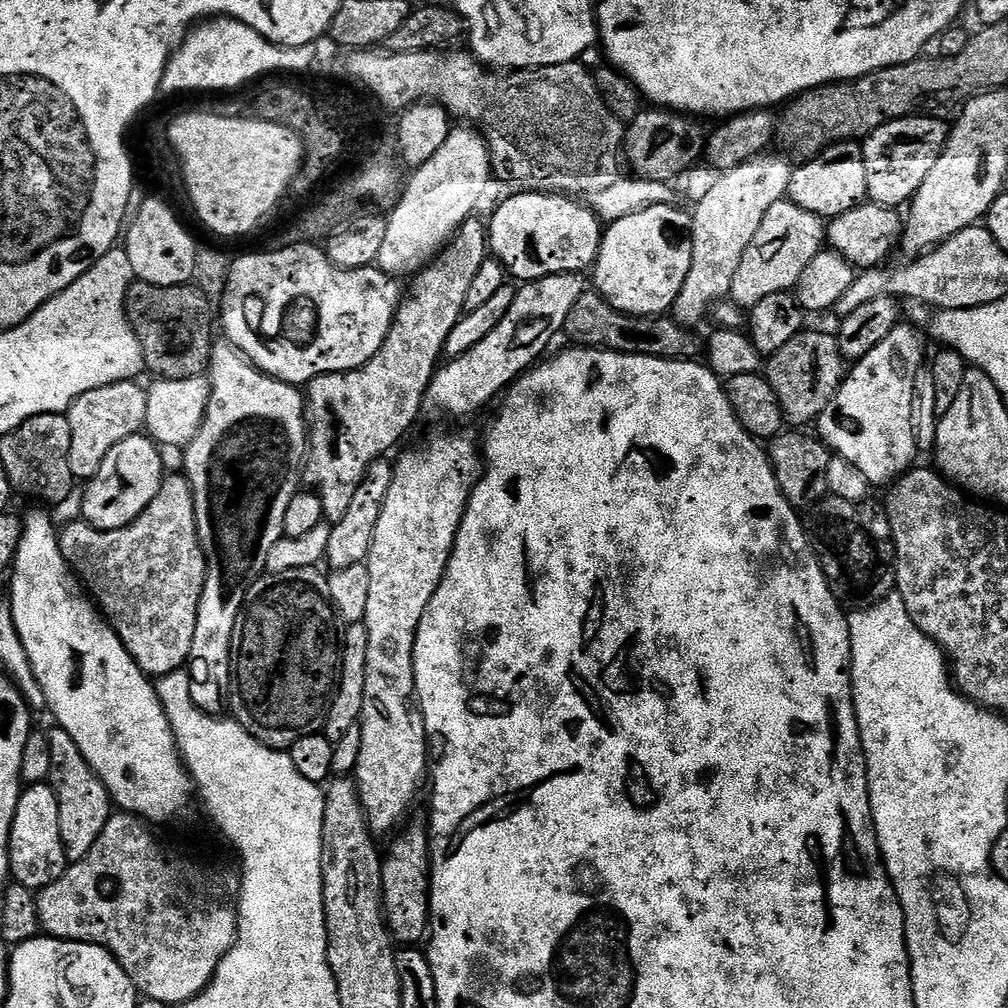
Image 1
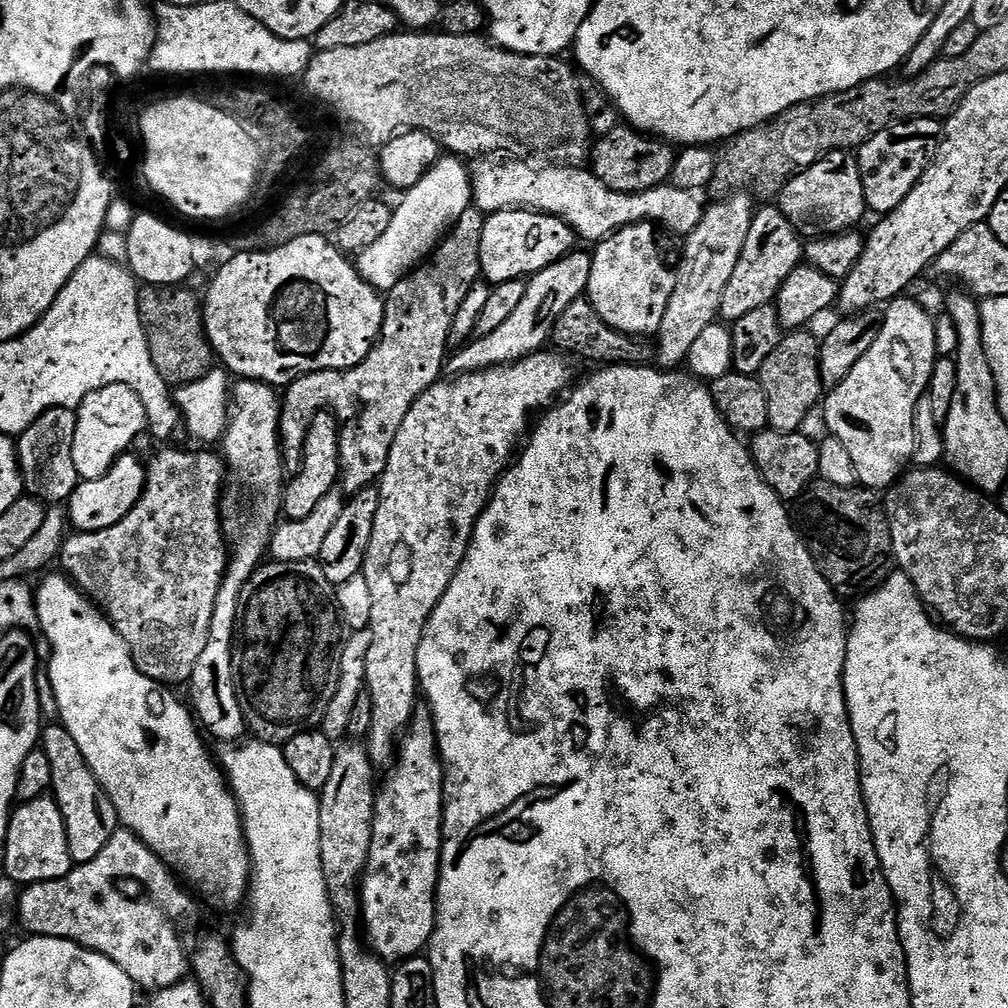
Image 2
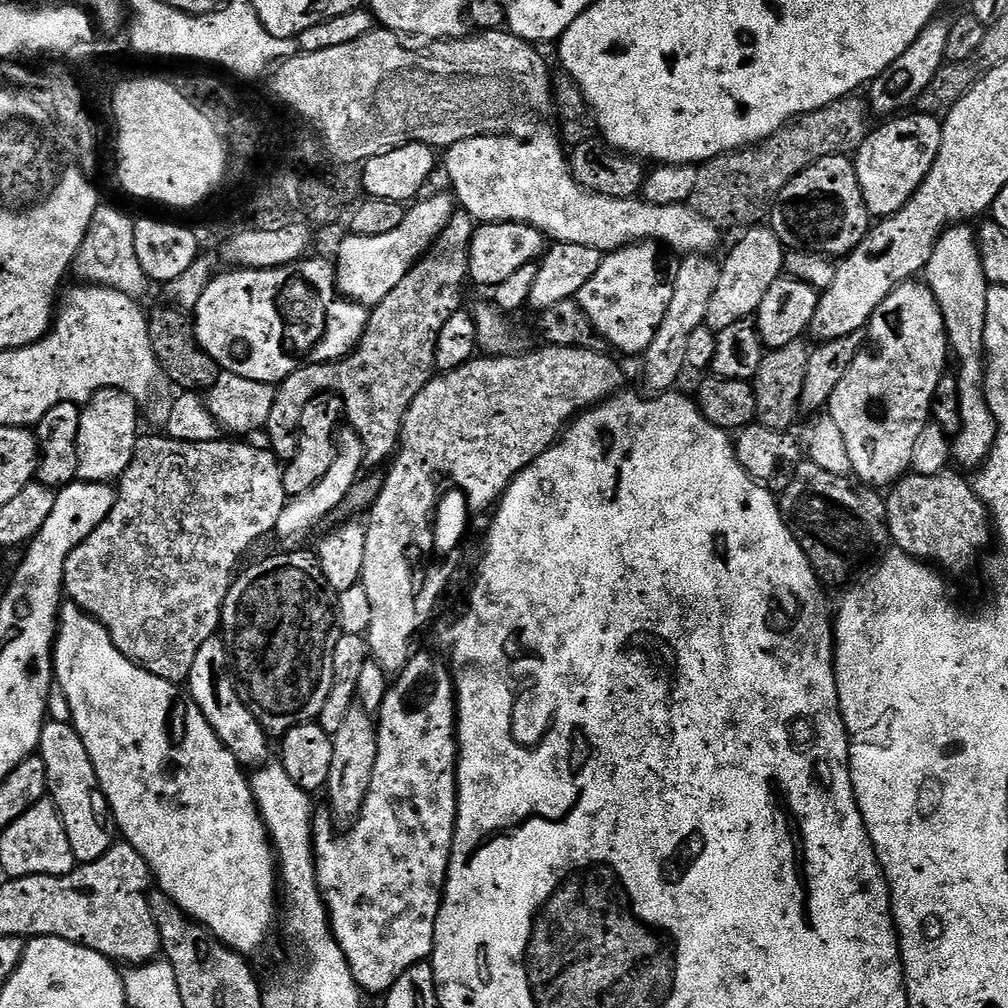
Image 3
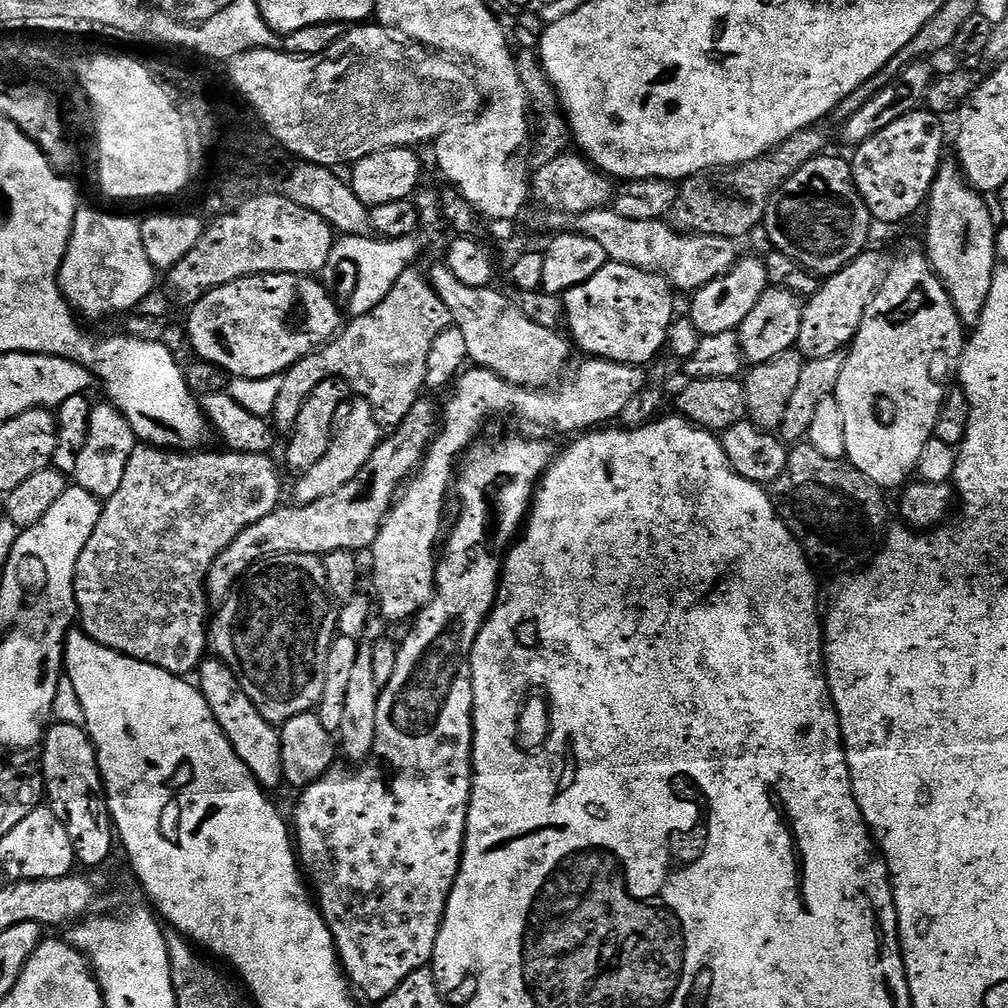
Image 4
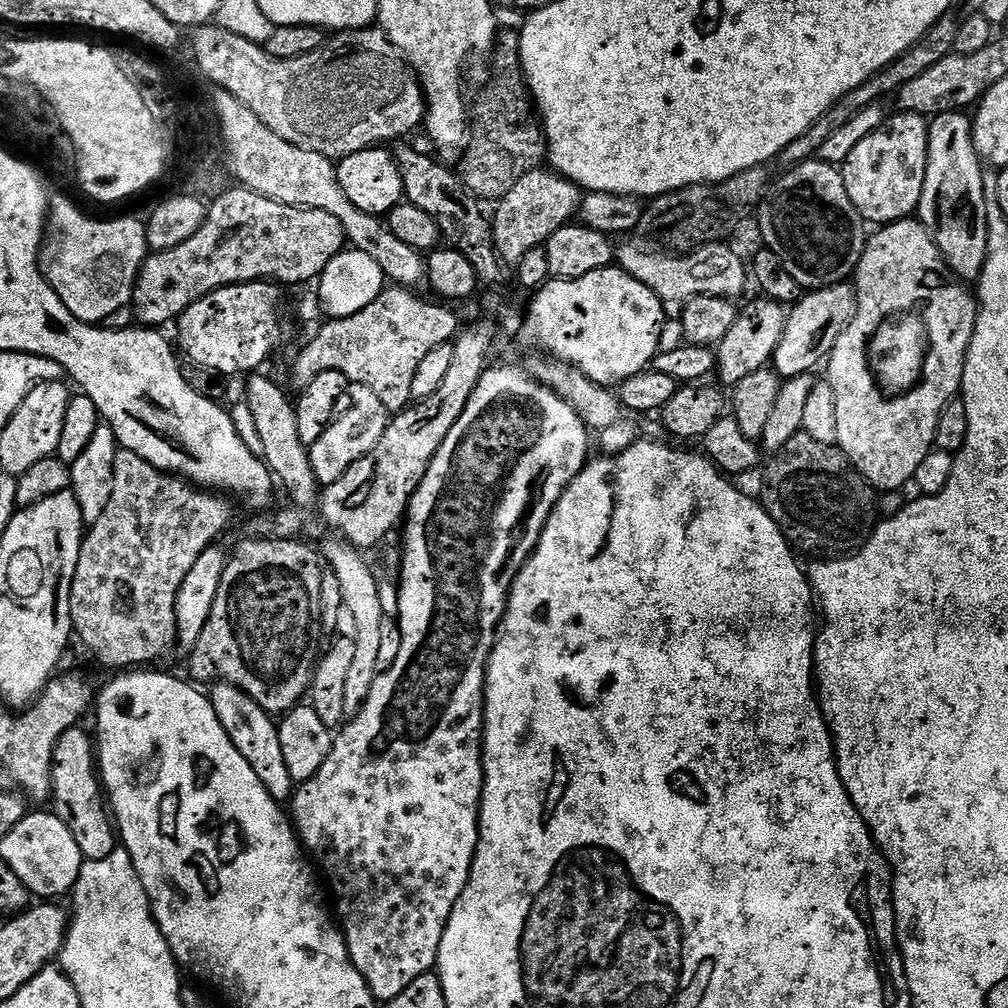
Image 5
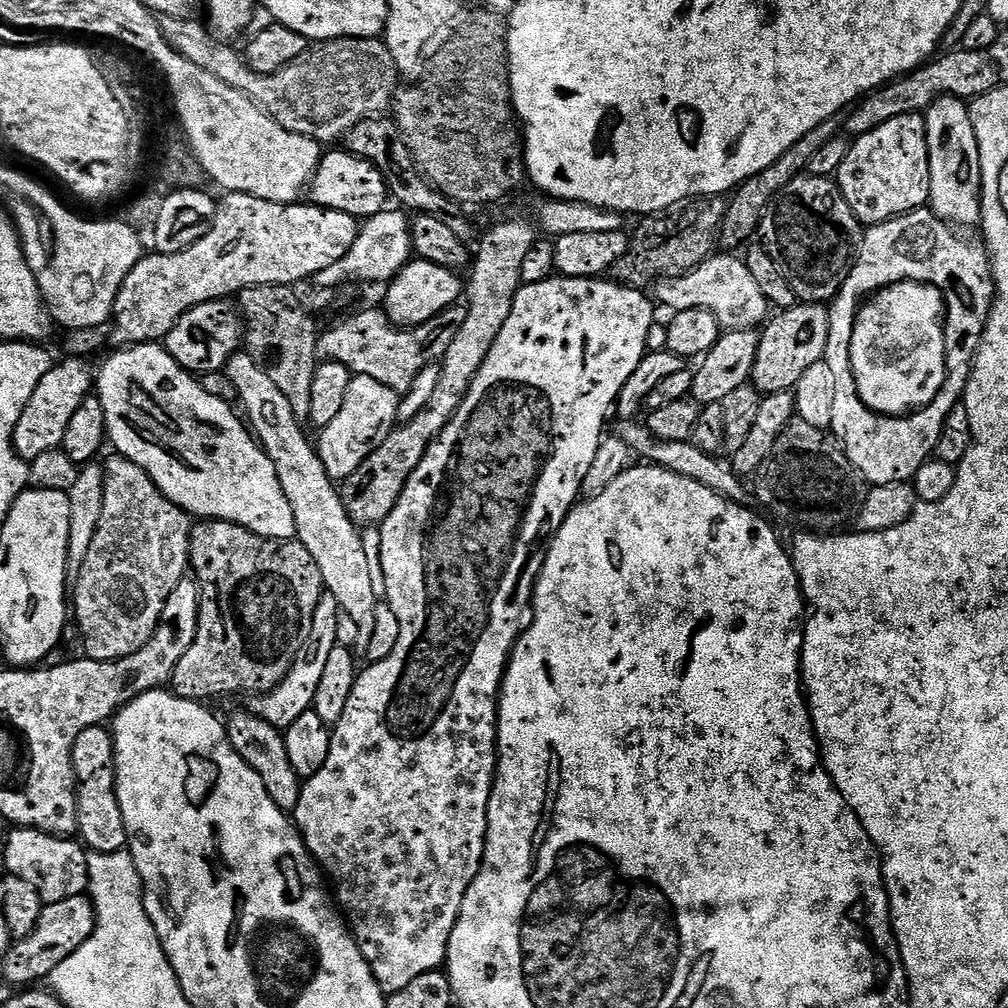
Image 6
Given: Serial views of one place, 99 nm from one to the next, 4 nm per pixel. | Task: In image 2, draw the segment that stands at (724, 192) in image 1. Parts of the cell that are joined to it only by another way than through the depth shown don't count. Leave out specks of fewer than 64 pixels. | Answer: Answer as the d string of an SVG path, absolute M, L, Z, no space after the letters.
M733 194L720 199L715 202L717 204L709 203L704 209L704 217L702 222L698 222L696 229L690 233L687 233L686 239L688 240L684 244L684 257L680 260L680 268L678 264L678 271L676 272L676 285L674 286L674 294L670 294L670 303L666 306L665 317L662 318L662 325L659 326L659 330L656 335L656 345L657 345L657 365L664 370L674 370L680 365L683 365L687 359L690 352L690 348L694 346L694 341L702 334L702 331L708 327L708 325L715 323L717 321L718 315L720 313L720 307L722 306L722 294L726 290L726 286L730 282L730 277L734 274L734 266L738 266L738 258L742 254L742 246L746 246L746 234L750 234L750 226L752 225L752 218L754 215L754 207L752 208L753 197L748 194Z

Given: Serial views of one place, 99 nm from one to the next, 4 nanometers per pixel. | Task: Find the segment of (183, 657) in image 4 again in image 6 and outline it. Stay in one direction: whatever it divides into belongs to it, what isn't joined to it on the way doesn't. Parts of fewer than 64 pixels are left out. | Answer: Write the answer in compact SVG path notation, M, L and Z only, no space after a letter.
M112 454L108 461L103 461L102 467L104 470L102 518L98 518L98 530L94 530L94 543L90 545L90 551L86 554L86 562L82 562L82 570L74 578L74 624L80 627L80 636L84 639L83 655L87 659L117 660L134 654L134 650L142 650L142 646L146 646L146 642L150 642L150 638L162 618L162 610L166 606L166 598L170 598L174 586L178 586L178 582L182 582L186 578L186 573L190 568L188 551L190 550L190 538L192 537L194 520L181 508L174 506L174 502L170 502L170 498L166 498L166 494L162 494L162 490L158 490L158 486L154 486L154 482L146 474L146 470L142 470L142 466L134 466L134 462L130 462L126 457Z

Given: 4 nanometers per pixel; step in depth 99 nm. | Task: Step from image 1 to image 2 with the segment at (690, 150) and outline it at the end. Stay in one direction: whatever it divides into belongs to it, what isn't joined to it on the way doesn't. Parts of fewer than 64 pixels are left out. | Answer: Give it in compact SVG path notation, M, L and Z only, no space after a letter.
M617 126L593 143L590 170L615 192L645 192L671 181L677 153L667 140L638 132L631 126Z

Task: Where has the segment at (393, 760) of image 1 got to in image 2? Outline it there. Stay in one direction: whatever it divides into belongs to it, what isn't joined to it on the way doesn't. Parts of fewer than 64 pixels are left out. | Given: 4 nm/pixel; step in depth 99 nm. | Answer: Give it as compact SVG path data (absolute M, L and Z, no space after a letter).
M548 351L532 352L526 358L514 361L513 364L499 364L486 370L467 372L464 376L441 378L420 395L414 402L414 406L410 406L410 414L406 414L406 418L402 418L402 426L398 426L398 438L394 438L394 446L390 446L390 458L386 462L386 470L380 475L378 481L380 490L378 514L374 518L374 534L370 538L370 550L364 559L364 570L362 573L366 578L366 583L370 586L370 598L374 601L374 608L370 610L372 622L370 625L368 653L366 654L366 678L364 682L366 694L372 700L372 725L366 737L366 747L372 763L377 766L383 766L383 764L391 765L393 763L398 741L412 722L412 713L418 707L418 701L416 701L416 696L418 700L418 681L416 679L418 674L418 646L424 633L424 626L432 617L432 612L438 606L442 594L446 594L446 590L450 586L458 566L464 561L464 555L468 552L468 543L472 541L472 530L476 527L480 515L484 513L484 508L488 505L489 500L492 499L492 489L495 488L497 480L504 475L510 461L513 459L514 453L517 451L518 445L525 439L526 433L529 431L530 420L528 424L528 412L537 411L536 413L539 413L541 410L547 409L553 401L563 397L573 383L572 368L564 361L567 359L559 351Z

